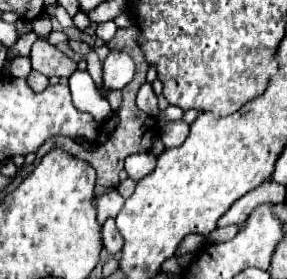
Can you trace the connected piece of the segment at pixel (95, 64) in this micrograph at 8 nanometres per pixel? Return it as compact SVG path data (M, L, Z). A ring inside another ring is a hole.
M94 49L87 55L87 71L92 76L94 82L100 86L102 84L102 62Z

